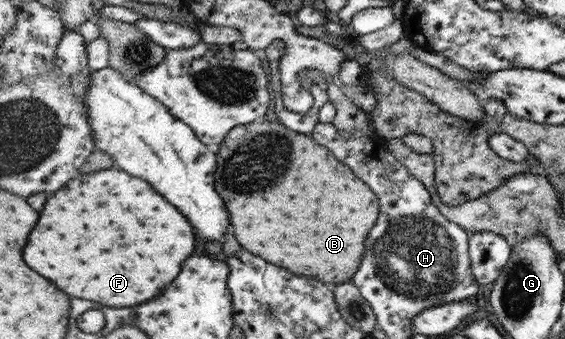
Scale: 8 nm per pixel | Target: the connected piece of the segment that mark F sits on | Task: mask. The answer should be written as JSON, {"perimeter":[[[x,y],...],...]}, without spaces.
{"perimeter":[[[111,167],[82,175],[49,199],[41,217],[41,227],[37,227],[27,247],[29,265],[57,283],[65,293],[107,307],[135,307],[161,295],[183,273],[185,261],[195,253],[197,241],[191,221],[151,183],[131,177],[127,171]]]}

